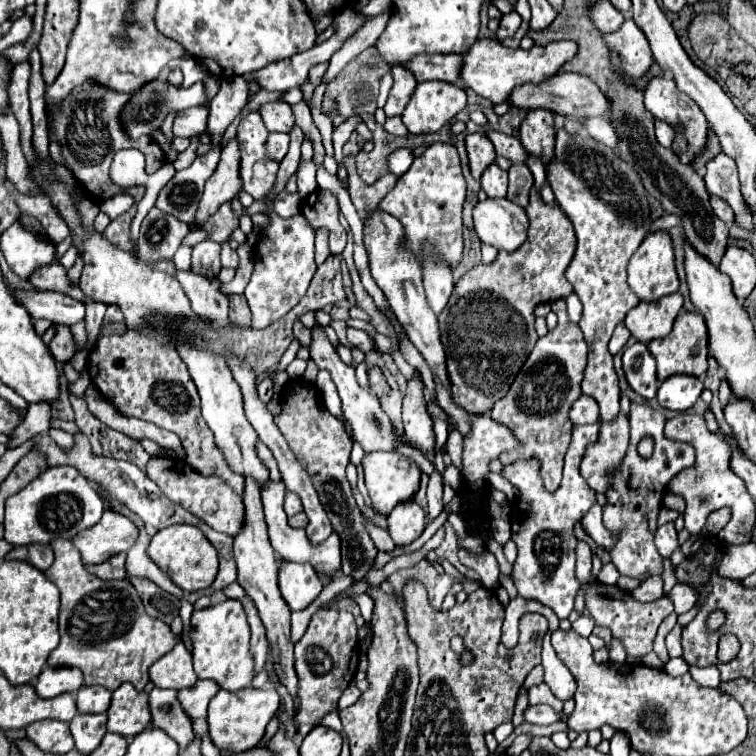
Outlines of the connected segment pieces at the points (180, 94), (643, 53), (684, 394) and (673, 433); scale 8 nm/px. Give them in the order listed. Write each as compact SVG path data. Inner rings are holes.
M151 80L143 88L139 88L137 92L131 94L129 102L119 112L119 120L121 120L121 126L129 138L139 138L141 134L151 136L155 130L161 128L167 112L181 112L191 106L205 106L207 102L209 102L209 98L205 94L203 82L195 82L191 88L183 88L183 86L177 88L177 86L171 86L169 82Z
M631 18L625 20L621 30L617 30L615 34L605 34L603 38L611 50L619 52L623 76L635 80L637 76L641 76L649 70L649 66L653 62L649 42Z
M675 374L675 376L661 382L659 392L657 392L657 400L667 410L685 412L697 402L701 392L703 392L703 382L697 376ZM673 404L677 404L677 410Z
M679 414L671 420L667 420L665 424L665 434L667 438L675 438L681 442L687 442L695 448L697 452L697 462L691 470L679 472L673 482L669 484L669 492L681 494L687 500L687 510L683 514L685 518L685 530L689 530L691 534L699 534L701 528L705 526L705 520L711 512L729 506L733 510L733 518L729 520L729 524L719 532L719 542L723 546L729 544L745 544L747 542L747 534L745 530L751 530L751 524L755 520L755 502L751 498L751 494L745 488L745 482L739 480L731 468L729 468L729 458L731 458L731 446L727 446L727 442L719 436L707 430L705 418L703 416L691 416L691 414ZM701 496L705 496L705 502L701 502Z

